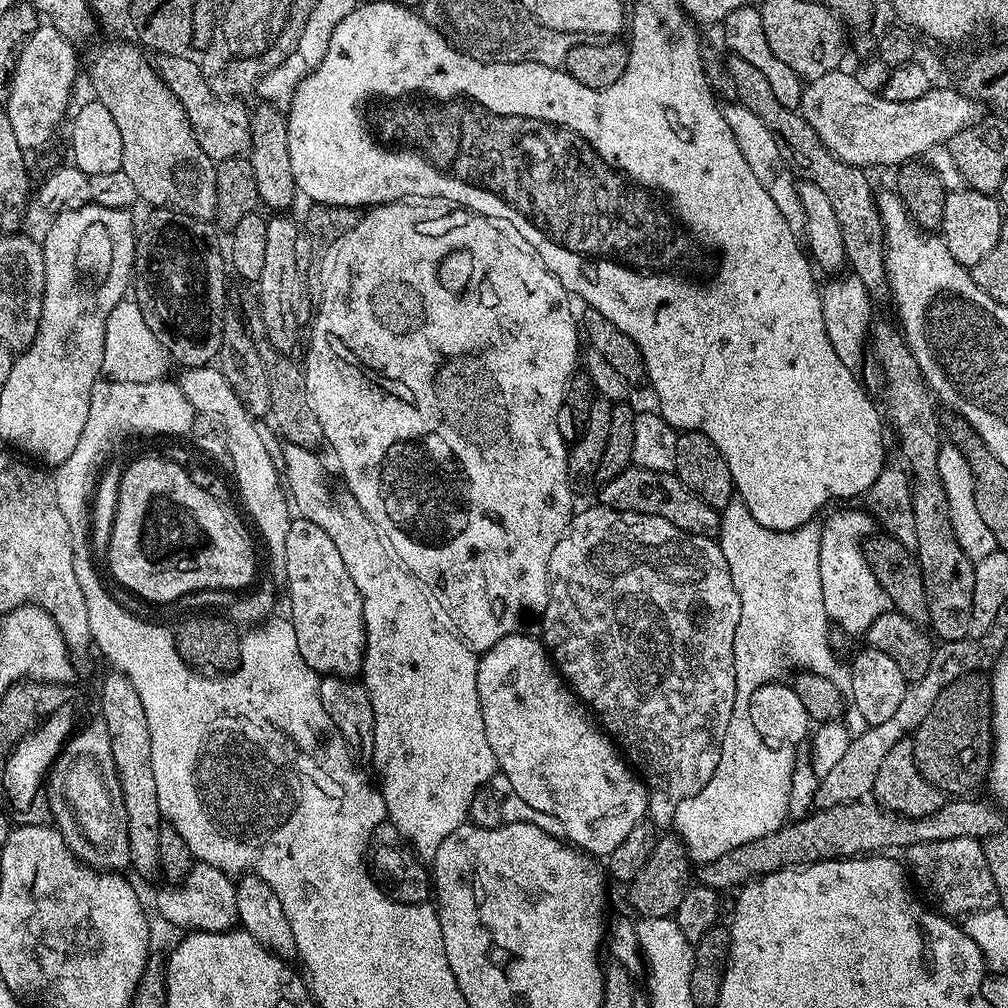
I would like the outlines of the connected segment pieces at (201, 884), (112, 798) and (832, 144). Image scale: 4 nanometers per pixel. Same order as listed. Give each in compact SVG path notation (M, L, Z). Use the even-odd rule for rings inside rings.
M196 862L183 880L165 885L156 896L156 908L166 923L194 932L230 932L237 927L236 885L229 873Z
M93 718L82 728L69 739L56 761L49 767L46 777L48 808L56 819L53 820L54 827L62 834L66 846L81 865L98 872L119 873L130 865L130 834L126 798L122 798L122 786L118 782L118 770L114 766L114 750L110 750L110 734L106 730L106 722L99 718Z
M837 70L830 74L822 74L822 78L807 81L799 113L810 122L814 134L818 134L828 151L842 163L851 164L861 170L868 170L871 164L892 164L899 166L908 160L923 157L932 146L947 145L958 130L969 128L977 123L977 101L963 96L955 87L940 88L933 86L922 98L914 98L914 102L890 102L882 94L866 90L862 82L858 82L851 71Z

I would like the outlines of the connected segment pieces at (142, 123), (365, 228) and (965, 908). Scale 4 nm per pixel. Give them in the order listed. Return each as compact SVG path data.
M132 44L98 49L88 68L95 99L110 110L122 133L122 170L134 181L137 197L148 206L173 208L195 220L211 221L216 215L216 164L198 146L182 102L164 85L153 61Z
M397 202L397 203L394 203L394 204L378 204L378 205L375 205L375 206L372 206L372 207L369 207L369 208L368 208L368 209L367 209L367 211L365 211L365 212L364 212L364 213L363 213L363 215L361 215L361 218L360 218L360 221L359 221L359 222L358 222L358 226L354 226L354 230L350 230L350 231L349 231L349 232L347 232L347 233L346 233L346 234L342 234L342 238L338 238L338 242L334 242L334 243L333 243L333 244L329 244L329 245L327 245L327 247L325 247L325 248L324 248L324 249L323 249L323 252L324 252L324 261L322 261L322 262L321 262L321 264L320 264L320 305L318 305L318 306L317 306L317 308L316 308L316 317L314 317L314 318L313 318L313 320L312 320L312 337L310 337L310 338L309 338L309 340L308 340L308 357L306 357L306 358L305 358L305 360L302 360L302 367L303 367L303 370L304 370L304 377L305 377L305 378L306 378L306 394L307 394L307 395L308 395L308 397L309 397L309 398L310 398L310 406L311 406L311 407L312 407L312 409L313 409L313 410L314 410L314 414L318 414L318 422L322 422L322 434L323 434L323 435L324 435L324 438L325 438L325 441L326 441L326 444L327 444L327 447L329 447L329 446L330 446L330 447L332 447L332 452L333 452L333 454L334 454L334 455L336 455L336 460L337 460L337 462L338 462L338 463L340 463L340 472L341 472L341 474L342 474L342 475L344 475L344 480L345 480L345 482L346 482L346 483L348 483L348 488L349 488L349 489L348 489L348 488L347 488L347 491L348 491L348 492L349 492L349 493L350 493L350 495L351 495L351 497L352 497L352 499L354 499L354 500L356 500L356 501L357 501L357 502L358 502L358 506L359 506L359 507L360 507L360 509L362 509L362 510L363 510L363 511L364 511L364 513L365 513L365 514L366 514L366 515L367 515L367 516L368 516L368 517L369 517L369 518L370 518L370 522L374 522L374 526L375 526L375 527L376 527L376 528L377 528L377 529L378 529L378 530L379 530L379 532L380 532L380 535L381 535L381 536L383 536L383 537L384 537L384 539L385 539L385 540L387 540L387 541L388 541L388 547L389 547L389 548L391 548L391 549L392 549L392 552L393 552L393 554L395 554L395 556L396 556L396 557L398 557L398 559L399 559L399 560L400 560L400 561L401 561L401 562L403 562L403 564L404 564L404 568L405 568L405 570L406 570L406 571L407 571L407 572L408 572L408 573L410 573L410 575L411 575L411 576L412 576L412 577L413 577L413 578L415 578L415 579L416 579L416 580L418 580L418 581L420 581L420 583L421 583L421 584L423 584L423 585L424 585L424 587L425 587L425 588L427 588L427 589L428 589L428 591L429 591L429 593L431 593L431 595L432 595L432 596L433 596L433 597L434 597L434 600L435 600L435 603L436 603L436 604L437 604L437 605L439 605L439 607L440 607L440 608L441 608L441 609L442 609L442 612L443 612L443 615L444 615L444 616L445 616L445 617L447 617L447 619L448 619L448 620L449 620L449 621L450 621L450 624L451 624L451 627L452 627L452 628L453 628L453 629L454 629L454 631L455 631L455 633L456 633L456 635L457 635L457 636L460 636L460 637L462 637L462 639L463 639L463 640L465 640L465 641L466 641L466 643L467 643L467 644L469 644L469 645L470 645L470 646L471 646L471 648L472 648L472 650L473 650L473 652L475 652L475 653L477 653L477 654L483 654L483 653L485 653L485 652L487 652L487 651L488 651L488 649L489 649L489 648L493 648L493 647L494 647L494 645L495 645L495 644L496 644L496 643L497 643L497 642L499 642L499 640L501 640L501 639L502 639L502 638L506 638L506 637L507 637L507 636L515 636L515 635L517 635L517 633L519 633L519 632L520 632L520 631L521 631L521 628L520 628L520 623L522 623L522 622L523 622L523 620L524 620L524 615L526 615L526 614L527 614L527 612L536 612L536 614L542 614L542 613L544 613L544 611L545 611L545 610L546 610L546 606L547 606L547 605L548 605L548 567L549 567L549 566L550 566L550 554L554 554L554 546L558 546L558 542L559 542L559 541L560 541L560 539L561 539L561 538L563 538L563 536L564 536L564 531L565 531L565 530L566 530L566 529L567 529L567 528L568 528L568 521L569 521L569 520L571 520L571 519L572 519L572 517L573 517L573 515L574 515L574 507L573 507L573 508L572 508L572 499L574 499L574 493L573 493L573 490L572 490L572 487L571 487L571 486L569 486L569 484L568 484L568 450L569 450L569 445L568 445L568 444L567 444L567 443L566 443L566 442L565 442L565 441L564 441L564 439L563 439L563 438L562 438L562 434L561 434L561 433L560 433L560 431L559 431L559 430L558 430L558 410L559 410L559 409L560 409L560 407L561 407L561 406L562 406L562 398L563 398L563 397L564 397L564 395L565 395L565 394L566 394L566 386L567 386L567 385L568 385L568 379L569 379L569 378L571 378L571 376L572 376L572 374L573 374L573 372L575 372L575 371L577 371L577 368L578 368L578 356L577 356L577 360L576 360L576 351L578 351L578 350L579 350L579 348L580 348L580 340L581 340L581 344L582 344L582 336L581 336L581 333L580 333L580 332L579 332L579 331L578 331L578 320L577 320L577 317L576 317L576 320L575 320L575 318L574 318L574 317L572 317L572 308L571 308L571 306L570 306L570 305L568 305L568 300L569 300L569 301L570 301L570 293L569 293L569 292L567 292L567 291L566 291L566 290L565 290L565 288L564 288L564 287L563 287L563 286L562 286L562 282L558 282L558 278L557 278L557 277L556 277L556 275L555 275L555 274L553 274L553 272L551 272L551 271L550 271L550 270L549 270L549 269L548 269L548 267L547 267L547 266L545 266L545 265L544 265L544 264L543 264L543 262L541 262L541 260L540 260L540 258L539 258L539 256L537 256L537 255L536 255L536 252L535 252L535 250L533 250L533 249L532 249L532 248L531 248L531 246L529 246L529 245L528 245L528 243L527 243L527 242L526 242L526 238L522 238L522 234L518 234L518 230L514 230L514 226L510 226L510 225L509 225L509 224L507 224L507 223L506 223L506 221L504 221L504 220L491 220L491 218L490 218L490 217L489 217L489 216L480 216L480 215L479 215L479 214L478 214L478 213L477 213L477 212L472 212L472 211L471 211L471 210L470 210L470 209L468 209L468 208L462 208L462 207L459 207L459 206L453 206L453 205L451 205L451 204L449 204L449 203L447 203L447 202Z
M946 838L946 842L922 842L906 849L906 856L915 887L921 893L924 891L943 915L963 918L971 912L985 912L987 908L997 907L994 878L990 874L990 866L986 866L986 854L981 841Z

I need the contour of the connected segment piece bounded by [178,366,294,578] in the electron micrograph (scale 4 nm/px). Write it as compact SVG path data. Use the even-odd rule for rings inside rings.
M219 367L184 368L181 373L181 376L178 377L178 383L180 389L186 394L190 406L194 406L197 412L205 412L214 416L218 422L222 422L226 445L226 460L232 463L232 476L236 479L236 484L234 482L235 491L237 493L240 491L240 500L244 503L244 508L248 511L249 518L256 523L256 528L260 531L260 536L264 539L264 544L268 547L269 554L272 555L271 575L276 578L283 577L286 570L286 562L284 561L286 558L286 534L292 525L294 512L290 507L285 485L282 483L282 472L278 467L277 457L276 460L272 457L272 452L268 449L268 444L264 441L263 434L256 429L257 421L248 413L246 406L242 406L238 394L234 394L230 382L226 382L226 378L221 374Z

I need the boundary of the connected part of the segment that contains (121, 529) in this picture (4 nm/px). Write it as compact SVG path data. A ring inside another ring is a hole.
M140 456L120 476L120 493L116 496L116 513L112 516L112 533L108 536L108 568L112 576L128 592L133 592L140 600L149 600L152 604L172 604L175 600L183 601L186 596L200 591L237 592L247 589L256 576L256 552L252 549L252 540L248 532L228 513L225 505L219 504L198 486L191 478L187 467L175 464L172 460L163 460L160 456Z

